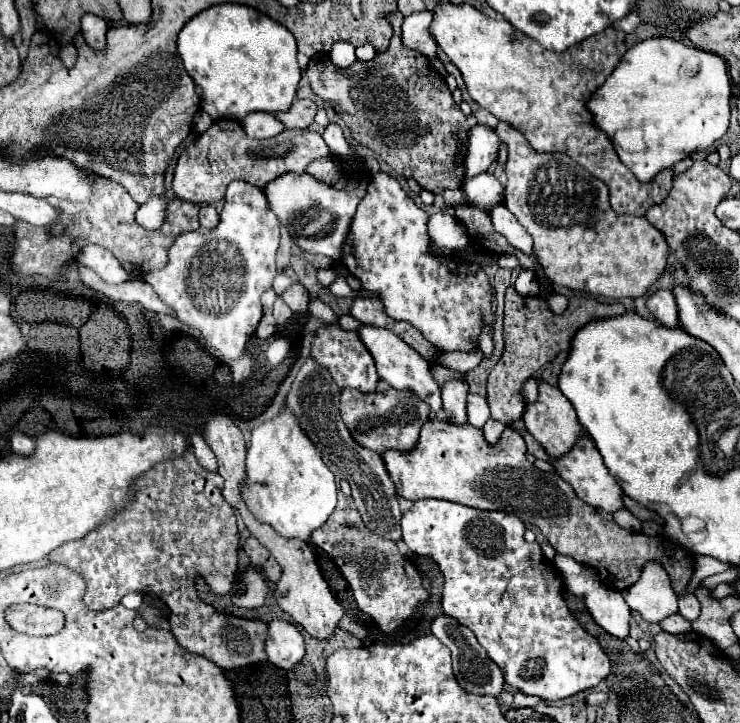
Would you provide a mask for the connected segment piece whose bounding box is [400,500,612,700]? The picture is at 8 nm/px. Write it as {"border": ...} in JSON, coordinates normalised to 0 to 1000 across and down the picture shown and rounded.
{"border":[[[565,692],[543,714],[541,728],[549,755],[565,769],[584,772],[595,783],[600,798],[600,849],[643,877],[649,893],[678,927],[686,949],[695,949],[708,960],[724,960],[735,968],[759,968],[808,949],[824,932],[824,907],[770,849],[757,793],[745,776],[732,772],[727,751],[708,747],[711,730],[695,711],[630,703],[603,692]]]}

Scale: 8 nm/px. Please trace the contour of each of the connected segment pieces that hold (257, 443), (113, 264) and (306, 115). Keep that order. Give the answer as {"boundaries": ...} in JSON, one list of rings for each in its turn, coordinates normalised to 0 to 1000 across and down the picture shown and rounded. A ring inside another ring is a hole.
{"boundaries":[[[[386,564],[341,595],[327,686],[349,722],[368,728],[384,744],[403,747],[416,747],[454,703],[451,656],[435,639],[419,606],[411,606],[403,581]]],[[[116,340],[105,351],[105,362],[130,373],[149,393],[165,393],[165,390],[176,387],[176,379],[157,362],[157,357],[143,343]]],[[[397,138],[397,144],[392,147],[389,155],[376,155],[373,163],[384,172],[386,180],[397,180],[397,177],[416,177],[419,169],[424,166],[427,158],[427,144],[424,138]]]]}

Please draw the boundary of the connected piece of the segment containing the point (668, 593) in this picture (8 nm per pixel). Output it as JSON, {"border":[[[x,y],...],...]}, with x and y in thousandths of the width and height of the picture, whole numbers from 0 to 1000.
{"border":[[[873,777],[862,805],[841,822],[851,844],[859,844],[876,860],[892,860],[916,846],[905,797],[889,777]]]}

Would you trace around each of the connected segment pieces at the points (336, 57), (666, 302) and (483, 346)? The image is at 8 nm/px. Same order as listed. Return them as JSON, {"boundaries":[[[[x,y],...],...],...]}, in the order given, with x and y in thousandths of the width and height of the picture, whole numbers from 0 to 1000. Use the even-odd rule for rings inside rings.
{"boundaries":[[[[468,55],[451,58],[451,64],[449,64],[449,69],[446,69],[446,80],[449,80],[449,86],[451,86],[454,91],[468,94],[468,91],[478,89],[478,83],[481,83],[478,64],[476,64],[473,58],[468,58]]],[[[889,401],[884,404],[876,418],[873,418],[876,429],[881,432],[881,437],[900,454],[919,454],[919,443],[916,443],[916,423],[914,423],[914,412],[905,401]]],[[[654,450],[651,452],[651,462],[649,463],[647,481],[653,485],[654,495],[661,495],[666,485],[666,456],[662,451]]]]}

